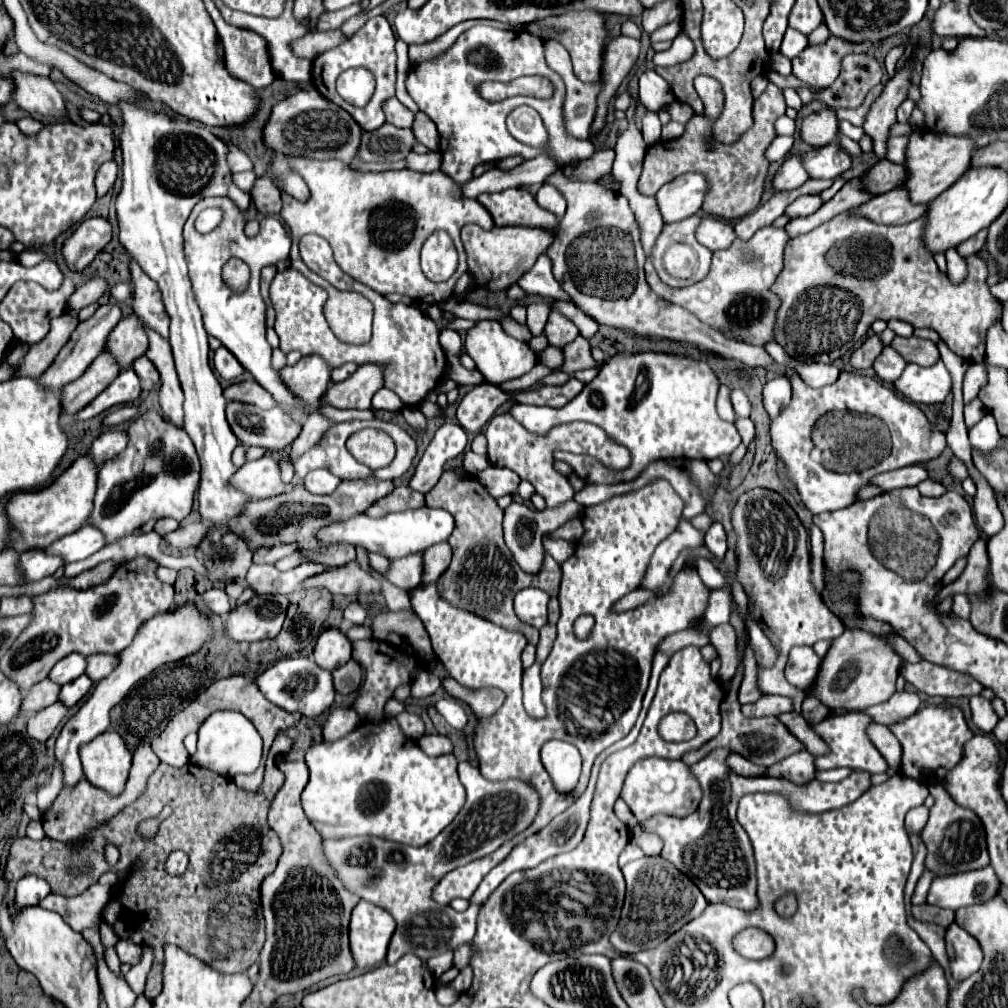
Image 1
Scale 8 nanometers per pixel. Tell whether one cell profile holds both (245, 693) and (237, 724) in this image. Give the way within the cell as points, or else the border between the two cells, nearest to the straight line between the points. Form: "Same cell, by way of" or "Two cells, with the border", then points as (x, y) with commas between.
Two cells, with the border (196, 732), (204, 723), (204, 720), (212, 712), (218, 710), (241, 712), (256, 727), (263, 740), (261, 764), (254, 773), (233, 777)

